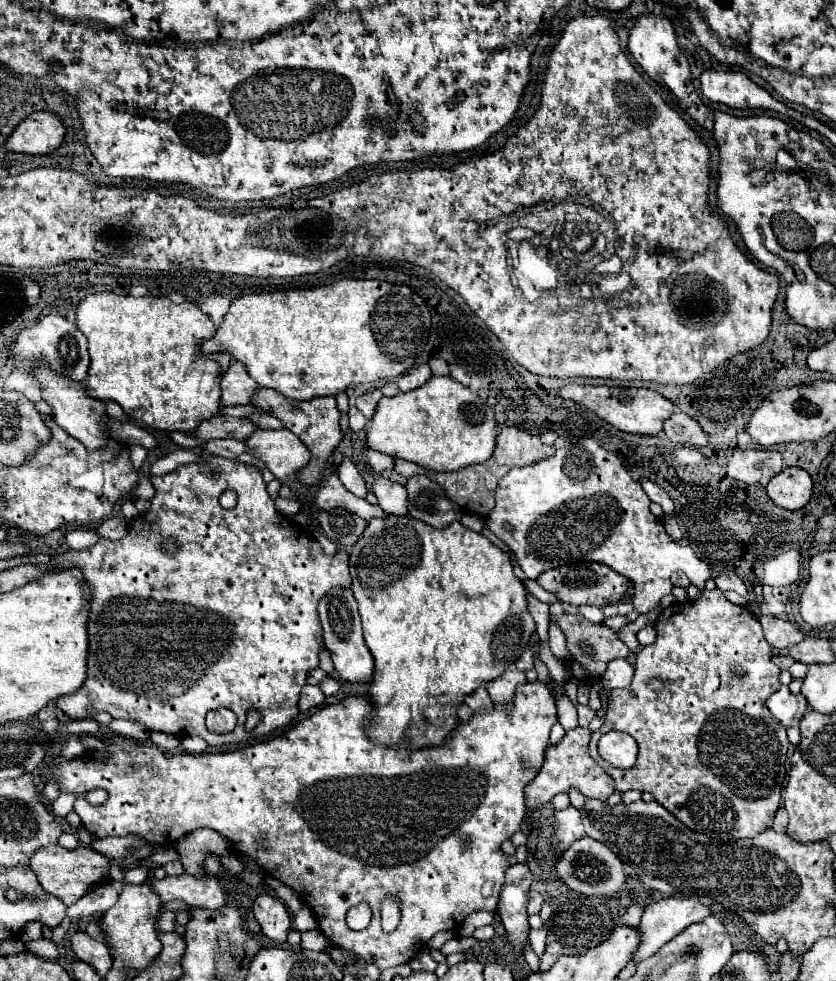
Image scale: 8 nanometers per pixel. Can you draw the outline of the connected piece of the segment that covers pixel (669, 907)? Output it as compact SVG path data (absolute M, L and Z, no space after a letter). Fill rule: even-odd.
M663 898L645 908L637 926L641 942L633 954L633 964L655 954L665 942L683 932L689 924L701 922L711 910L695 898Z

